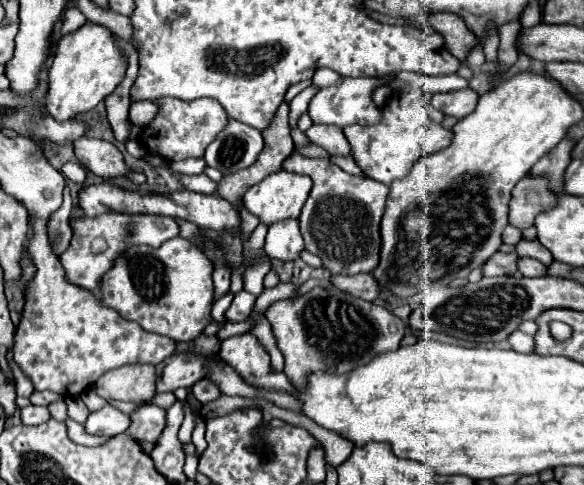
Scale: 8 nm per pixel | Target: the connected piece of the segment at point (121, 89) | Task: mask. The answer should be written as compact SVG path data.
M116 36L116 42L128 58L128 68L126 68L124 80L114 88L114 92L104 100L104 104L106 104L106 114L108 114L108 122L112 126L114 138L118 138L118 142L126 144L130 140L130 130L132 130L132 122L128 120L128 108L132 104L130 88L138 76L138 52L134 52L132 46L118 36Z

